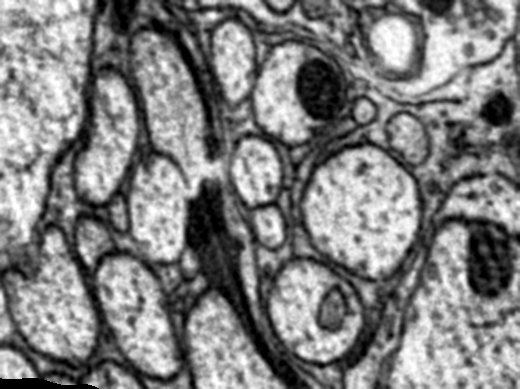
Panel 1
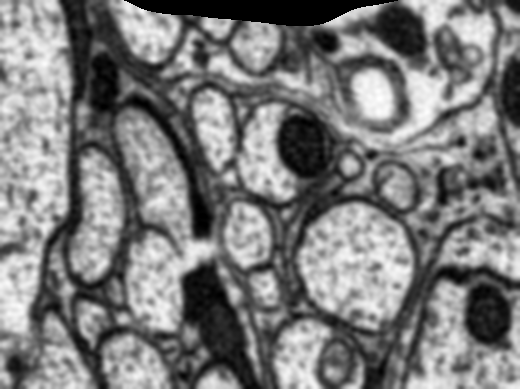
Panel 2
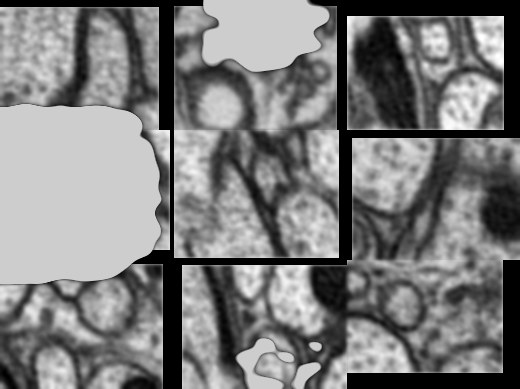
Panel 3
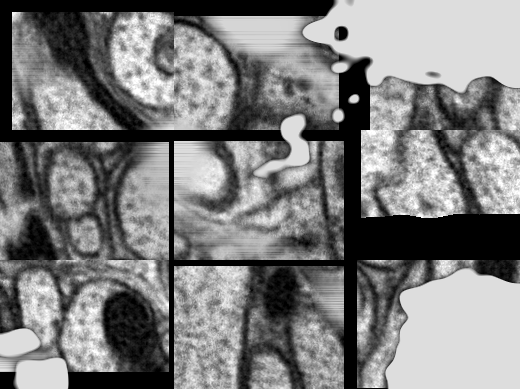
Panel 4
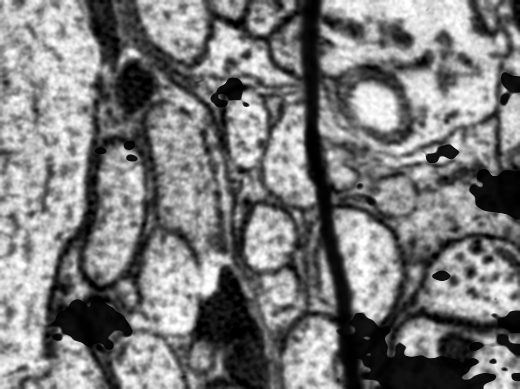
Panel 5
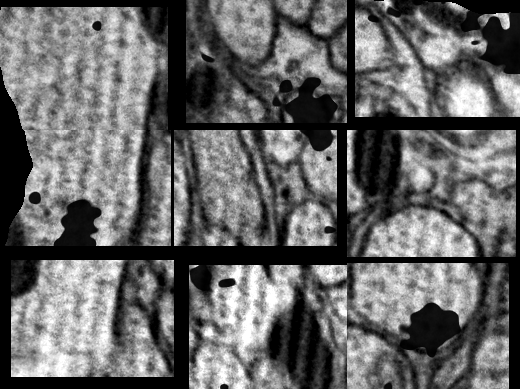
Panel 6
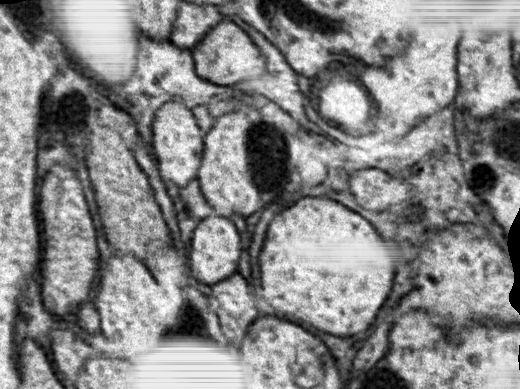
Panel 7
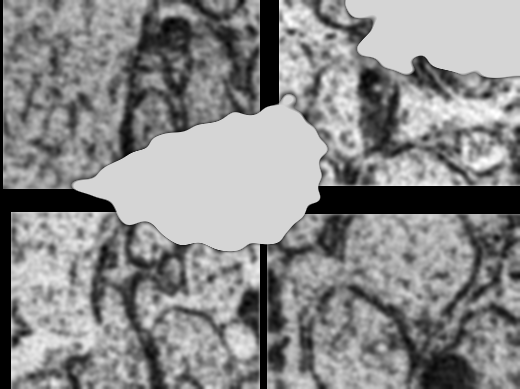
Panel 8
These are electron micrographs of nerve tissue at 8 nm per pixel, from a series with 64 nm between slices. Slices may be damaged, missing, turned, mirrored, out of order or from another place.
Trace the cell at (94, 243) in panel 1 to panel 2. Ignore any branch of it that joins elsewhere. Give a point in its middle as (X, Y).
(93, 320)

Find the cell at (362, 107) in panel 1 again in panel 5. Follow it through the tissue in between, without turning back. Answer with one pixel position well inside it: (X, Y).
(343, 178)

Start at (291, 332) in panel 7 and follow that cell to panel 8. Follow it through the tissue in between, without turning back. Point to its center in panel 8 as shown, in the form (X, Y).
(336, 356)

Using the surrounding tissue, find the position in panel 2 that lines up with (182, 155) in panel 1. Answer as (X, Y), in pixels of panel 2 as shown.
(172, 222)

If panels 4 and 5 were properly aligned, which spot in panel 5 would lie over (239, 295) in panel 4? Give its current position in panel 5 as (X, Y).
(88, 85)

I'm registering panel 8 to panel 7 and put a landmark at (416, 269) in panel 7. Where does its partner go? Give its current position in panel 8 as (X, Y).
(498, 262)

